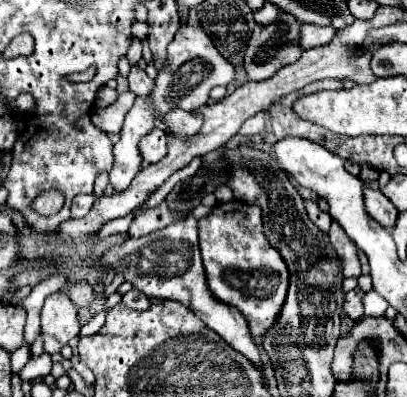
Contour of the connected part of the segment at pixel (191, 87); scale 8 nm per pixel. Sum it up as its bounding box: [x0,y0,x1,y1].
[109,28,235,190]

